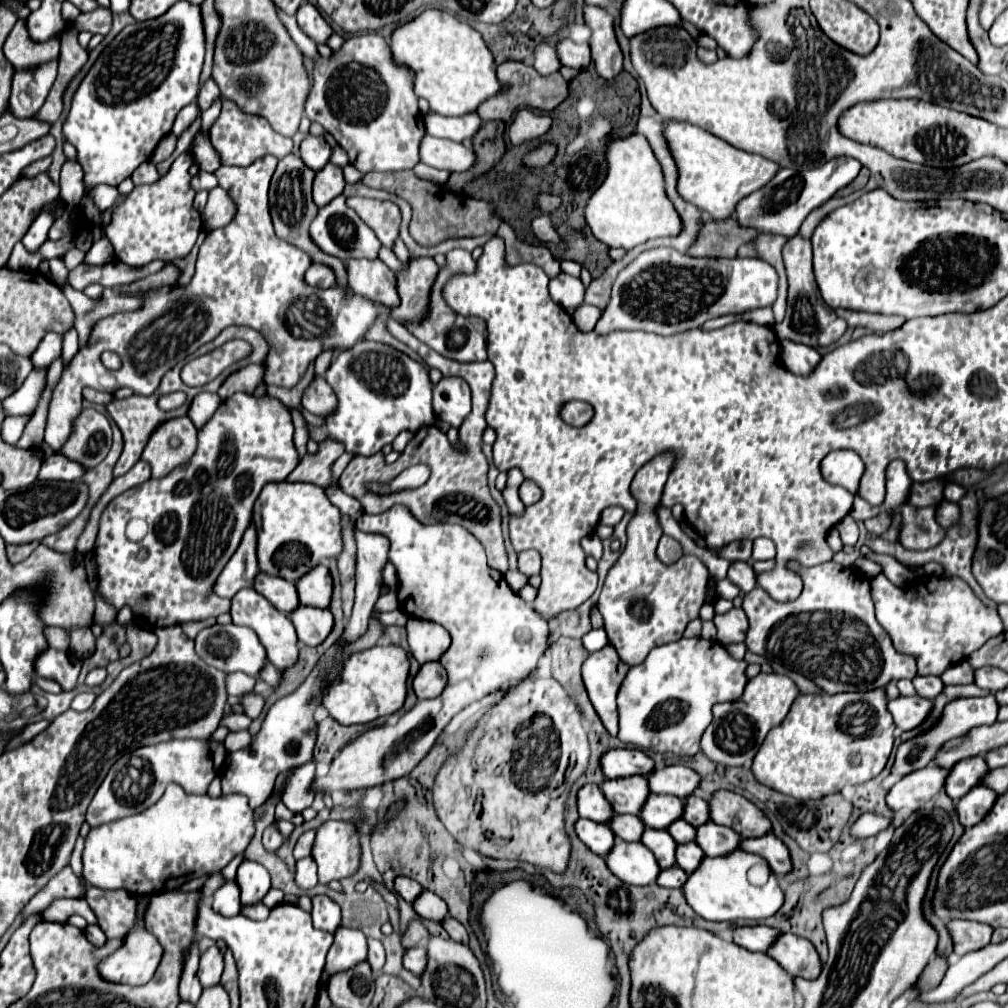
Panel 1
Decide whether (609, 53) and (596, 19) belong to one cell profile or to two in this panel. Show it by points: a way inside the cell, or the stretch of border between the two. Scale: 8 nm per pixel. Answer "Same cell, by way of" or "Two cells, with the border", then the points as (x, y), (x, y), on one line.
Same cell, by way of (607, 33)

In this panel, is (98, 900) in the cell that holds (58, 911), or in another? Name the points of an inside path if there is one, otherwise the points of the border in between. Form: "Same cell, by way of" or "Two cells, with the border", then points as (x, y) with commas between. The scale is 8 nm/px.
Two cells, with the border (84, 898), (87, 900), (87, 903), (89, 904), (91, 911), (93, 911), (93, 913), (95, 914), (95, 917), (97, 918), (97, 924)

